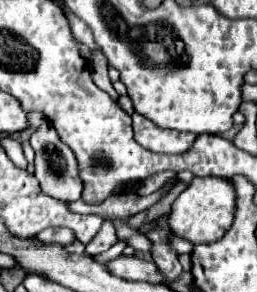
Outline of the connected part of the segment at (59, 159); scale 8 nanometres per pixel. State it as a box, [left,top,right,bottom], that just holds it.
[29,124,83,202]

